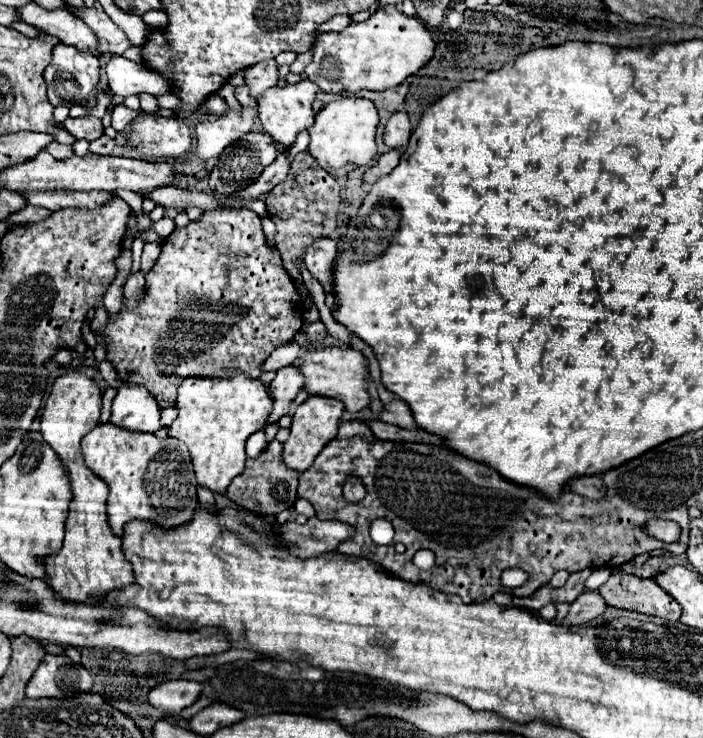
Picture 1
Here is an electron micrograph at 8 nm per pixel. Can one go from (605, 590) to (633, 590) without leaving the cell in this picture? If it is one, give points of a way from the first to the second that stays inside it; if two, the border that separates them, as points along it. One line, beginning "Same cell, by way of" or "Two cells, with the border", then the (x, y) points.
Same cell, by way of (627, 601), (641, 594), (635, 588)

